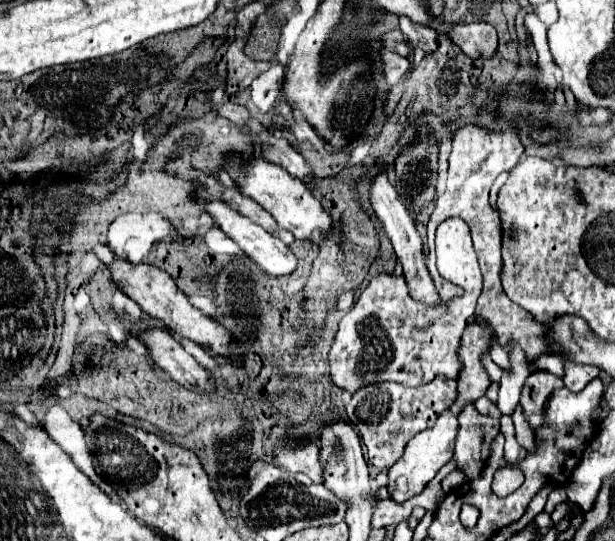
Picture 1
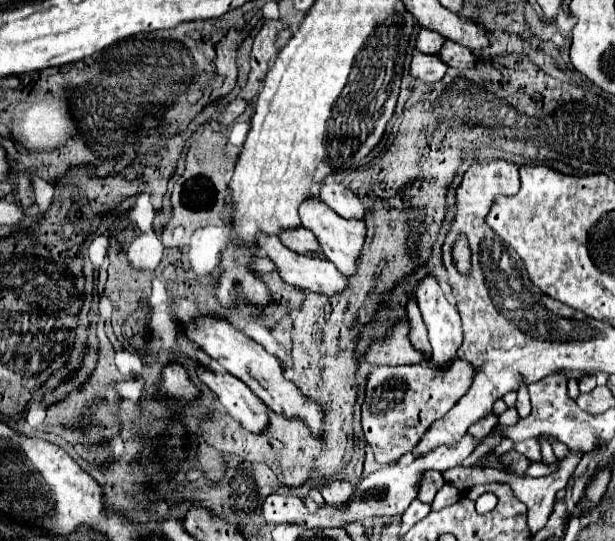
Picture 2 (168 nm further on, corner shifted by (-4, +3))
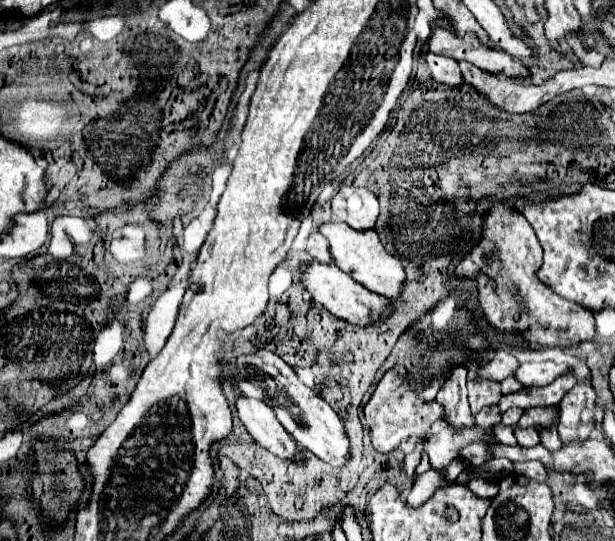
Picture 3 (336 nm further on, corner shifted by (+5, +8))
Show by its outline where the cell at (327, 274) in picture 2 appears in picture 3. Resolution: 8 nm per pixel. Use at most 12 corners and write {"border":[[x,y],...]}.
{"border":[[309,262],[299,280],[333,316],[367,326],[385,296],[335,264]]}

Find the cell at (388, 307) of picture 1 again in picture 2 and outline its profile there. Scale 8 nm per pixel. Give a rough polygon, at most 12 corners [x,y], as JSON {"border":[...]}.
{"border":[[410,323],[394,329],[364,355],[372,365],[424,363],[412,347]]}

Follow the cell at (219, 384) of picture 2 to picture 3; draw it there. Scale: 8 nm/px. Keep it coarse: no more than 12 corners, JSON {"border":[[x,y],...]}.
{"border":[[235,398],[239,420],[257,444],[301,460],[295,440],[265,402]]}

